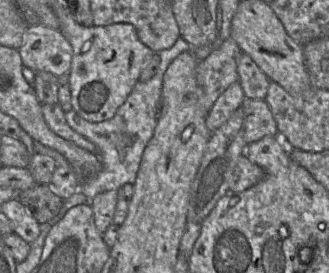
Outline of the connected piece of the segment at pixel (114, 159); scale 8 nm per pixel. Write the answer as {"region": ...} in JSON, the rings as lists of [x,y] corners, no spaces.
{"region":[[[181,37],[171,47],[159,51],[157,54],[160,57],[160,65],[156,74],[147,81],[138,81],[111,119],[90,122],[74,109],[65,112],[68,125],[96,146],[97,155],[102,162],[102,169],[97,175],[83,182],[80,181],[78,191],[84,193],[89,200],[100,193],[119,190],[125,184],[134,184],[143,151],[151,140],[157,124],[164,73],[171,61],[185,51],[195,53],[191,44]]]}

